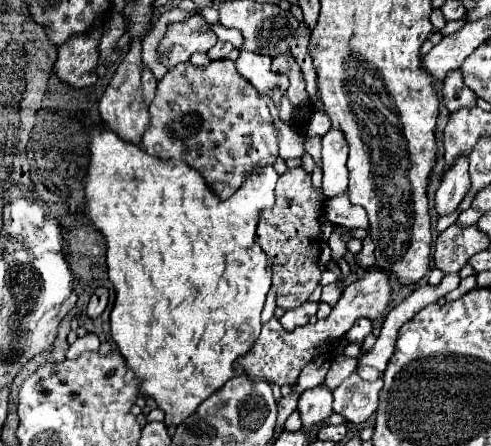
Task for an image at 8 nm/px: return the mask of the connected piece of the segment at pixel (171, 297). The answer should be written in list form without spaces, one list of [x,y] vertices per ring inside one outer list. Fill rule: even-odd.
[[[103,123],[89,127],[89,153],[91,153],[89,167],[87,167],[87,175],[85,175],[85,215],[87,215],[89,223],[103,235],[105,249],[107,249],[107,253],[105,253],[107,273],[109,273],[109,281],[113,283],[113,291],[115,291],[115,305],[113,305],[111,319],[109,319],[111,337],[117,343],[119,353],[125,357],[127,367],[133,369],[135,377],[141,381],[141,395],[153,397],[157,401],[159,409],[165,411],[165,425],[175,427],[183,419],[193,415],[195,409],[207,397],[211,397],[211,393],[217,391],[225,381],[237,377],[237,369],[235,369],[237,359],[243,357],[245,353],[249,353],[249,347],[253,347],[253,341],[257,339],[257,333],[261,331],[259,315],[265,305],[267,293],[271,289],[271,273],[267,271],[267,255],[255,241],[255,227],[257,227],[259,213],[263,211],[263,207],[273,207],[273,203],[275,203],[275,183],[277,183],[279,175],[273,167],[255,167],[252,172],[257,174],[257,178],[252,179],[247,175],[251,181],[245,181],[243,187],[229,201],[221,201],[213,193],[213,189],[209,189],[205,179],[189,165],[149,155],[145,149],[141,149],[141,145],[133,145],[131,141],[117,137],[117,133],[113,133],[113,129],[109,129]]]

